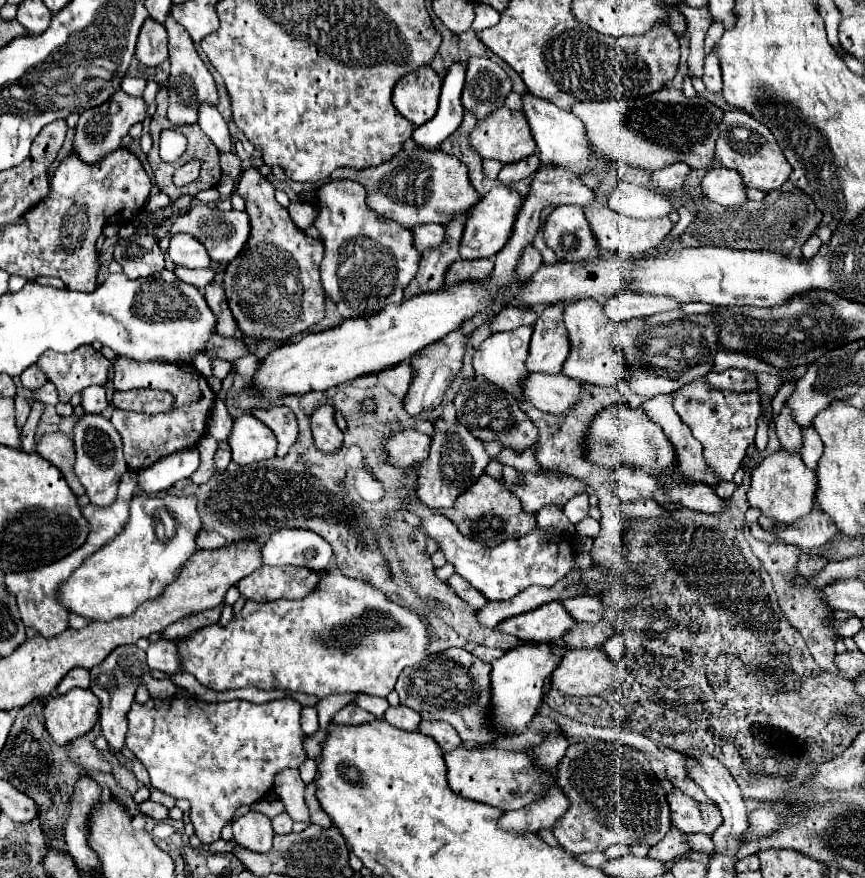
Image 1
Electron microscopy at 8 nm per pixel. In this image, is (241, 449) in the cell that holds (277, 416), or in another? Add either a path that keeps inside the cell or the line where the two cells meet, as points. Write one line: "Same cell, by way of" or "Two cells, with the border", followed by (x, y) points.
Two cells, with the border (250, 412), (256, 419), (265, 423), (266, 427), (269, 427), (271, 432), (277, 437), (276, 456)

